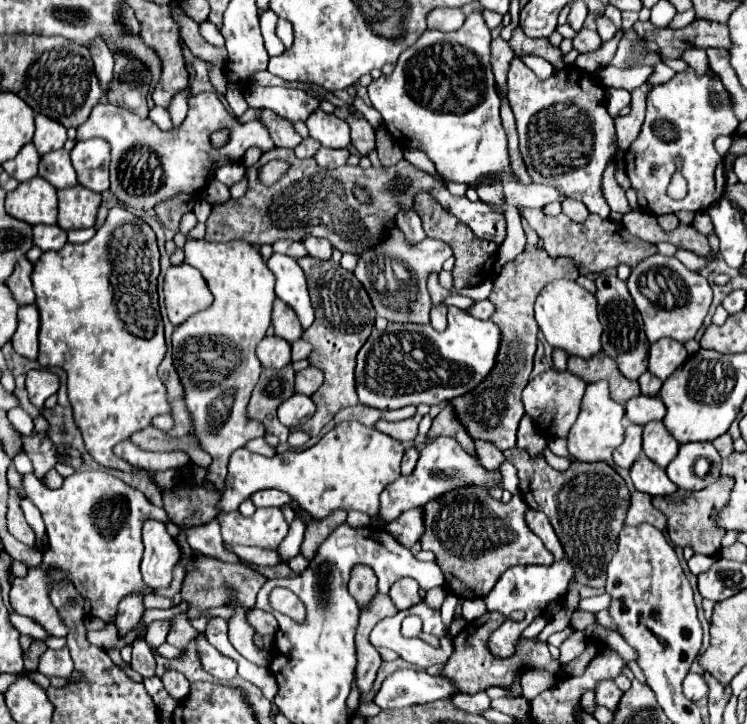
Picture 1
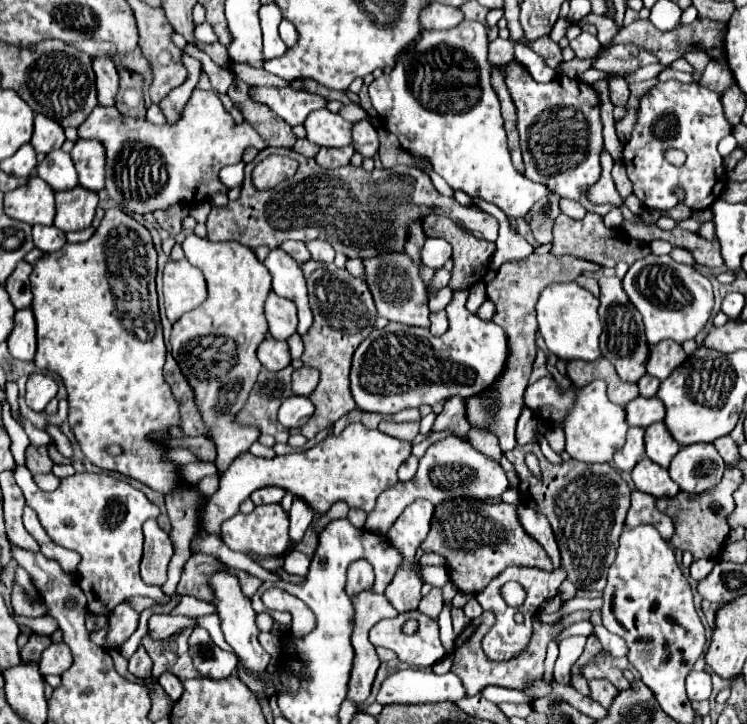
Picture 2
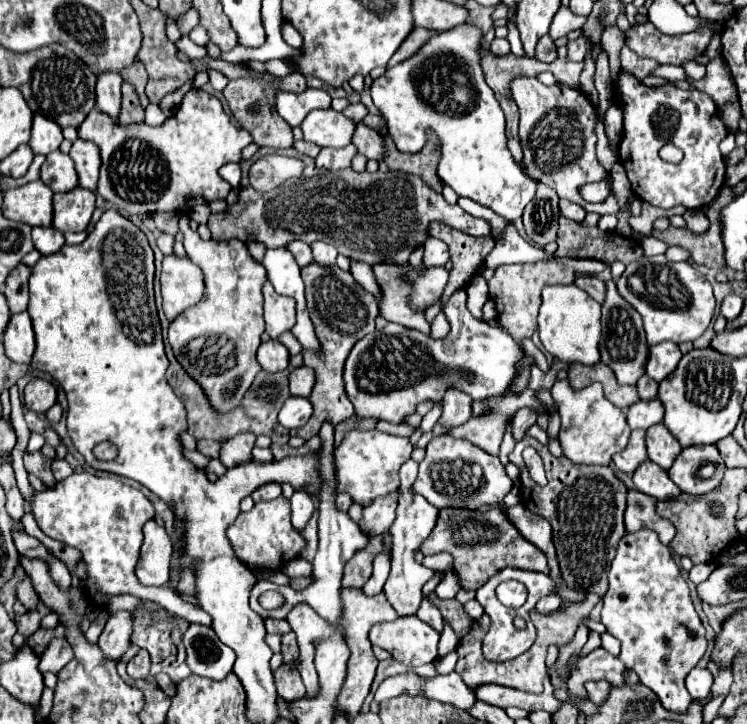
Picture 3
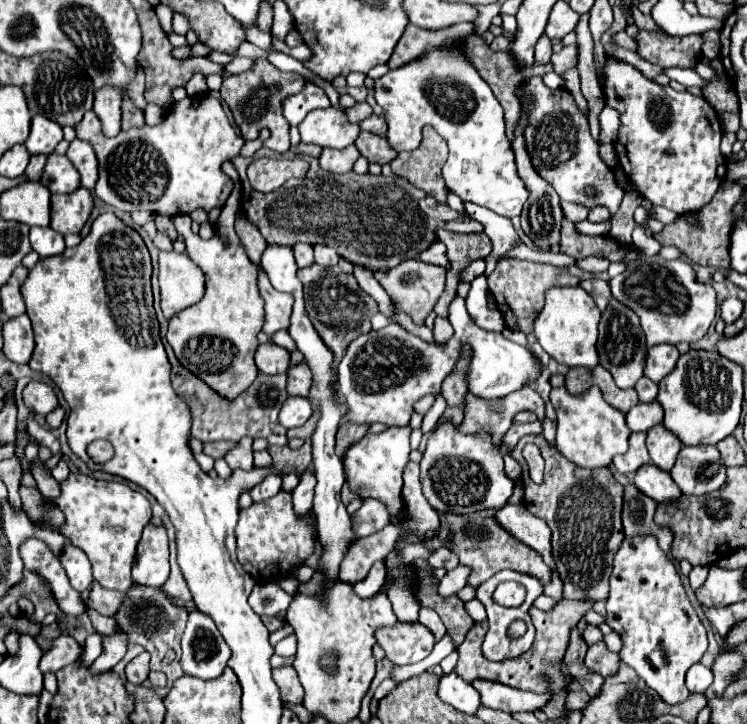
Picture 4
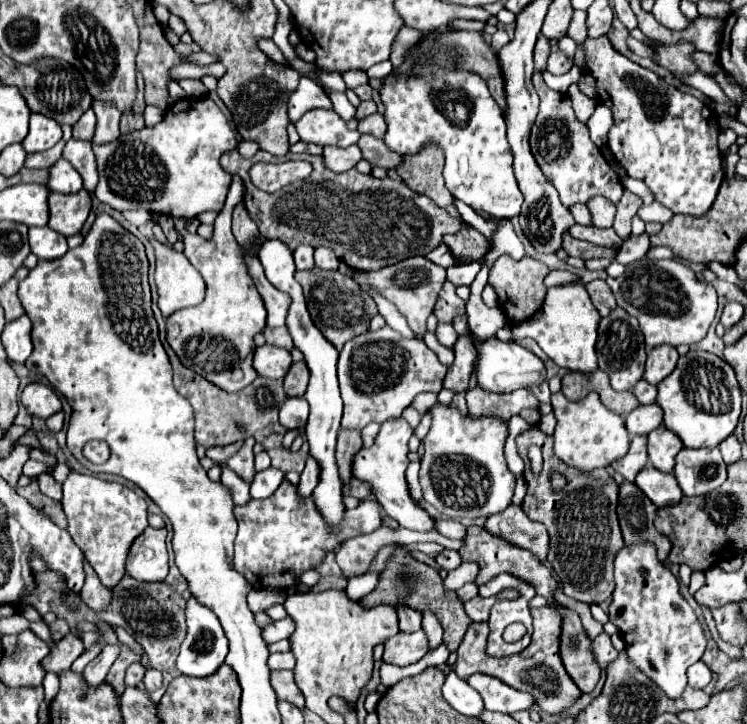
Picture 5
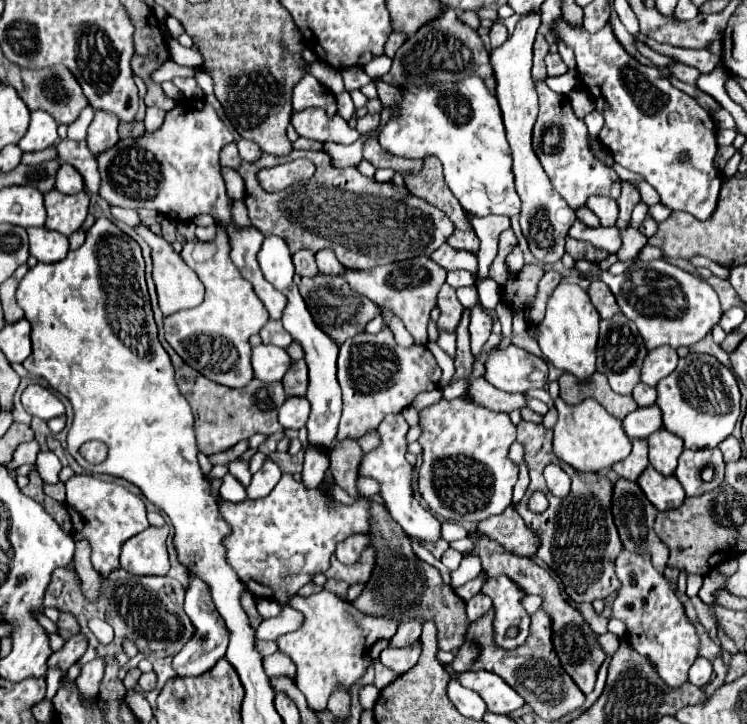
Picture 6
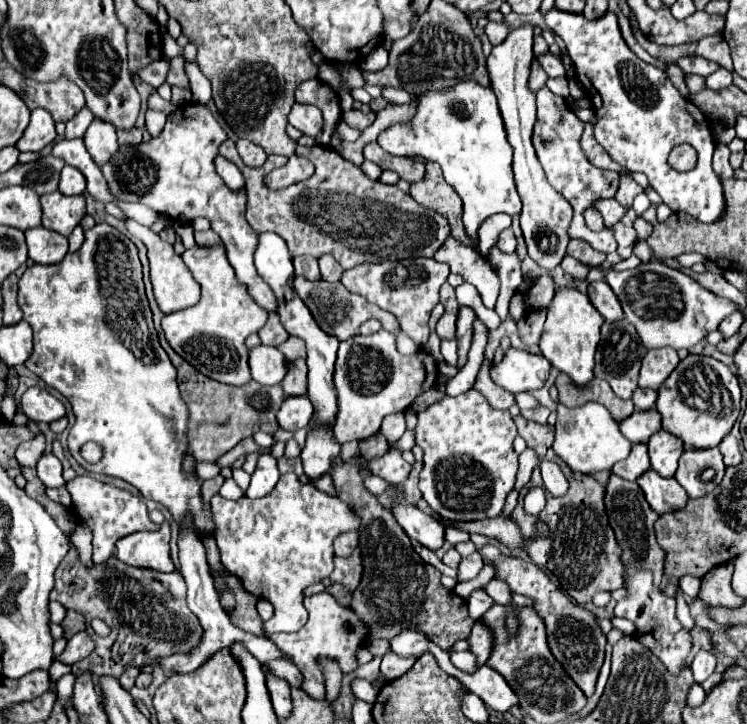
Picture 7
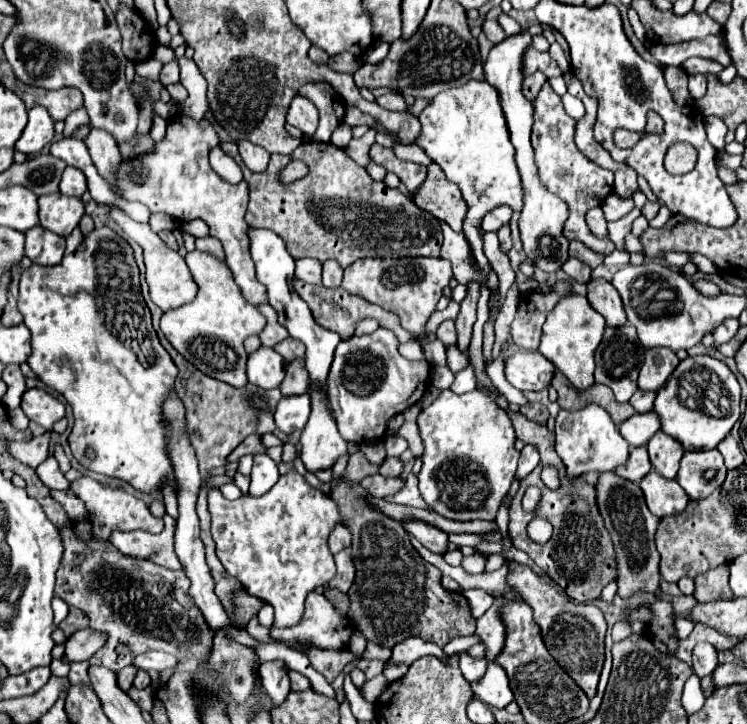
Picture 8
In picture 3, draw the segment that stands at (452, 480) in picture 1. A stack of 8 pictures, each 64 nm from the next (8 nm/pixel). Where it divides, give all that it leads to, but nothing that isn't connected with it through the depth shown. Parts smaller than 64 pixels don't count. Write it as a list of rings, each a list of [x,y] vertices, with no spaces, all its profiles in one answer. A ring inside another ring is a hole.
[[[440,434],[434,438],[426,456],[420,462],[420,472],[412,484],[412,492],[424,496],[436,508],[484,508],[500,506],[502,498],[510,492],[512,480],[508,478],[498,456],[490,456],[468,440]],[[400,490],[380,496],[370,504],[370,508],[364,508],[364,516],[360,520],[362,532],[366,532],[368,536],[378,536],[388,532],[396,518],[394,512],[398,508],[398,498],[400,498]]]

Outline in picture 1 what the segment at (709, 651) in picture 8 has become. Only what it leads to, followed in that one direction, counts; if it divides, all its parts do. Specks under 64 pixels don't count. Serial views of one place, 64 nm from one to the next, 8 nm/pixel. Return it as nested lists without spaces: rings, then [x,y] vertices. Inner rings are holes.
[[[690,672],[690,674],[684,678],[682,692],[684,692],[684,696],[686,696],[688,700],[696,702],[696,700],[700,700],[702,696],[708,694],[708,684],[706,684],[706,680],[704,680],[700,674],[692,674],[692,672]]]

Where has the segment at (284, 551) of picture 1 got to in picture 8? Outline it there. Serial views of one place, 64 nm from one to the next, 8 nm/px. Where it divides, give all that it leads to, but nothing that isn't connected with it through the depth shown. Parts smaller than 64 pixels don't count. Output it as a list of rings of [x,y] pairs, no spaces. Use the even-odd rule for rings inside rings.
[[[310,386],[312,414],[302,432],[300,458],[308,472],[332,468],[334,462],[346,454],[346,442],[338,436],[336,422],[328,410],[326,396],[320,388]]]

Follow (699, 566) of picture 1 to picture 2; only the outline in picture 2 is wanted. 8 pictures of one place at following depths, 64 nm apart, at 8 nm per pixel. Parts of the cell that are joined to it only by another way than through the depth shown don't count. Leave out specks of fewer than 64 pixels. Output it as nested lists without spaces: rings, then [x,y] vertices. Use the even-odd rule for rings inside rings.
[[[706,558],[694,560],[694,562],[690,564],[690,576],[692,576],[694,580],[702,580],[702,578],[706,578],[706,576],[710,574],[712,566],[714,566],[714,560],[706,560]]]

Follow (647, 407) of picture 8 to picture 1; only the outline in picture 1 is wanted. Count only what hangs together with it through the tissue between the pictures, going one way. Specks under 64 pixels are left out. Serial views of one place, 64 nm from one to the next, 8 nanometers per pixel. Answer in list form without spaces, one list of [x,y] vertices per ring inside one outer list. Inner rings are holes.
[[[644,372],[638,382],[640,382],[642,394],[648,394],[648,396],[656,396],[660,392],[660,388],[662,388],[662,380],[658,376],[650,374],[650,372]]]

